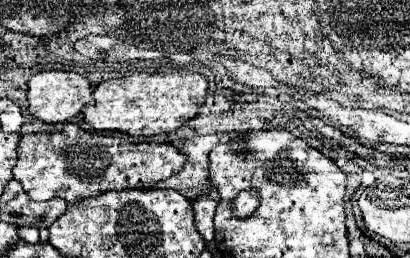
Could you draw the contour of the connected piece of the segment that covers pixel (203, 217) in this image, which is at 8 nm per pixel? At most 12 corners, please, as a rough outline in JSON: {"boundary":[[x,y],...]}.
{"boundary":[[218,192],[192,202],[198,232],[206,242],[214,240],[214,208]]}

